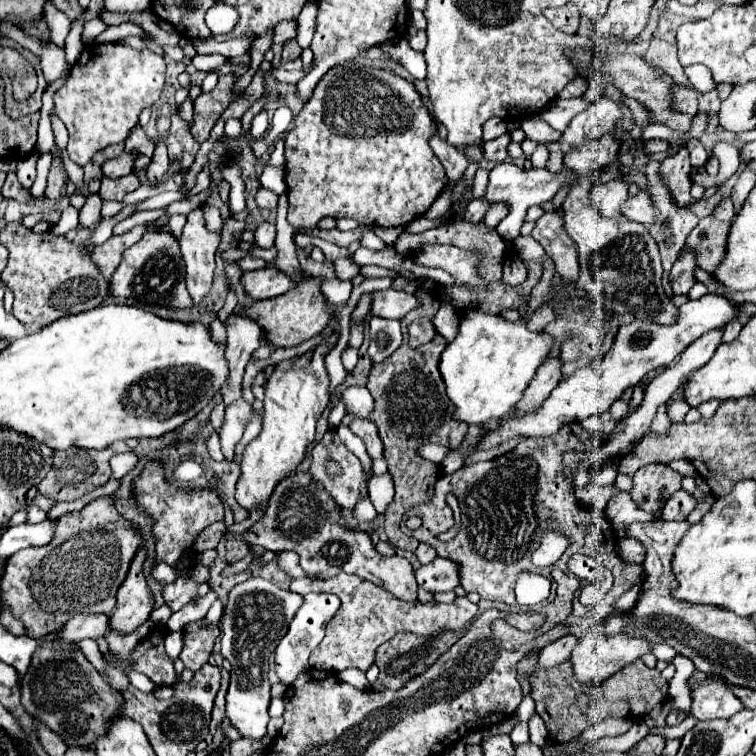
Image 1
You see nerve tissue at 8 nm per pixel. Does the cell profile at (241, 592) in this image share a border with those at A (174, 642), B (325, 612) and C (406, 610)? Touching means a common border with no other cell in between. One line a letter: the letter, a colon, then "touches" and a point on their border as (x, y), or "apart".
A: apart
B: touches (289, 624)
C: touches (295, 592)

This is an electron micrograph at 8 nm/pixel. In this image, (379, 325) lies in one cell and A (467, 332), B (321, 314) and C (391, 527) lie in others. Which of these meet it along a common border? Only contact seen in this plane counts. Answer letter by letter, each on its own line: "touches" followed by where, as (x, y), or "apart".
A: apart
B: apart
C: touches (397, 348)

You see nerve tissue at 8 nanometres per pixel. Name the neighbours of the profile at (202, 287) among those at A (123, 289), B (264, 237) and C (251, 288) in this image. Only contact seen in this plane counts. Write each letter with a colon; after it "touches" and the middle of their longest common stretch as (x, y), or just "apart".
A: touches (185, 273)
B: apart
C: apart

